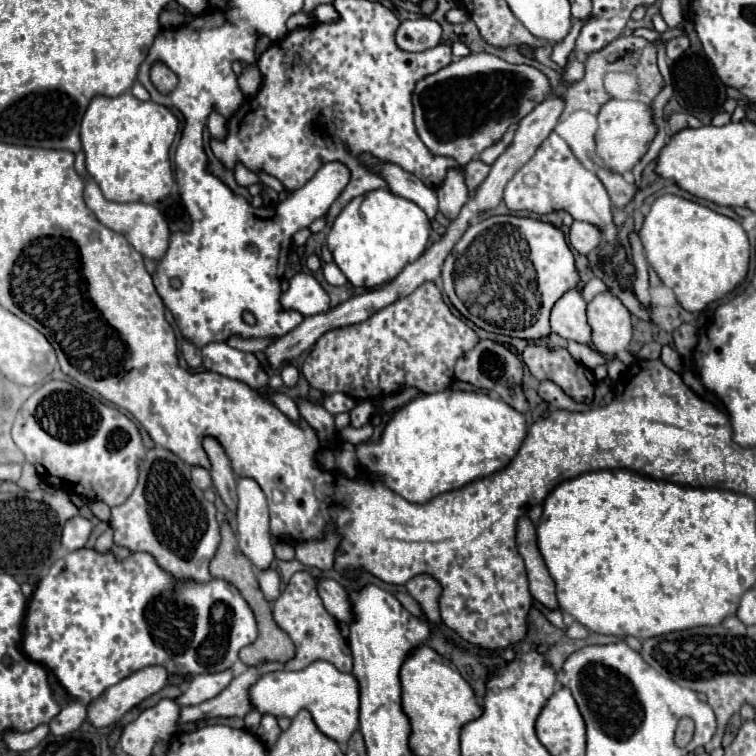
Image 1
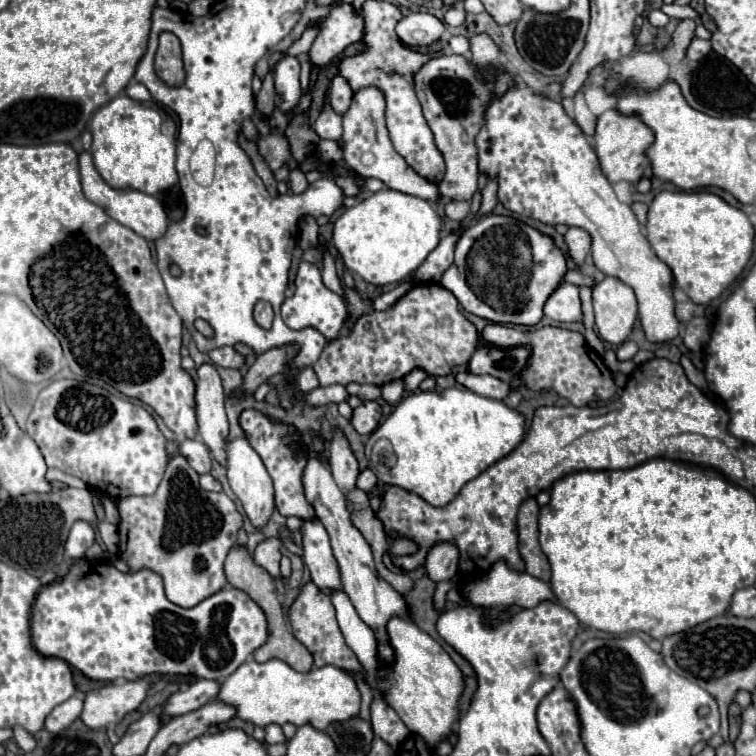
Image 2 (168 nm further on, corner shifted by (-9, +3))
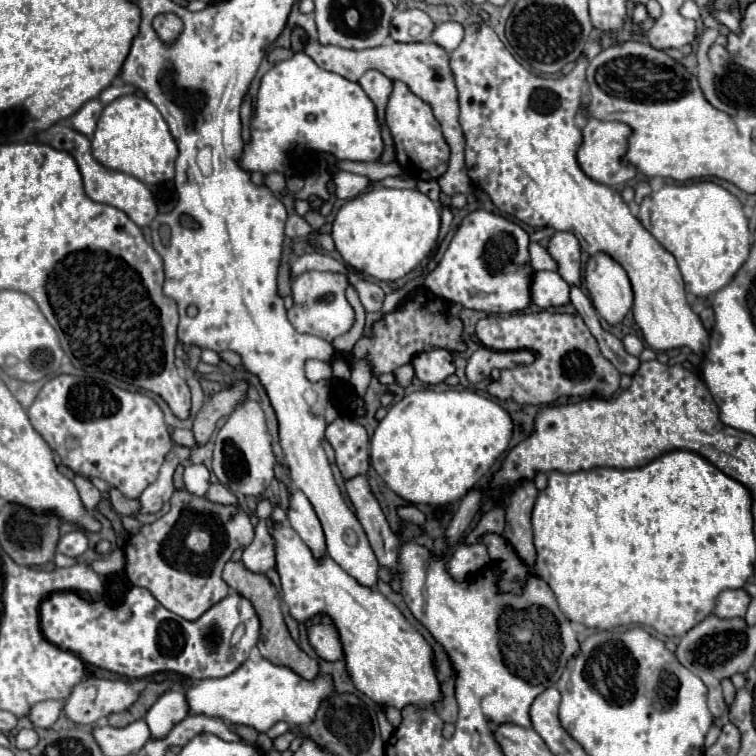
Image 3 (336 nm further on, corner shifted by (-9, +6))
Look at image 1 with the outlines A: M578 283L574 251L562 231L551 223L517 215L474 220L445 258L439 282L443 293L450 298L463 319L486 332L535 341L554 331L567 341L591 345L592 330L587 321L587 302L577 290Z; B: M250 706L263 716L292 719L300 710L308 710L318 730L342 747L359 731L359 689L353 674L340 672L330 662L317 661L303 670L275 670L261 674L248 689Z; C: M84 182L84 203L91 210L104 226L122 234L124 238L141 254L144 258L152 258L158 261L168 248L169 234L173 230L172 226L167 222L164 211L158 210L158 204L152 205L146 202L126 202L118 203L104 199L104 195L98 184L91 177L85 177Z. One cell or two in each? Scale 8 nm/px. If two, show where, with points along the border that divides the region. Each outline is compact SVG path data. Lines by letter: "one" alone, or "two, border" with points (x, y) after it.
A: two, border (576, 288), (568, 289), (553, 304), (548, 317), (551, 330)
B: one
C: one

